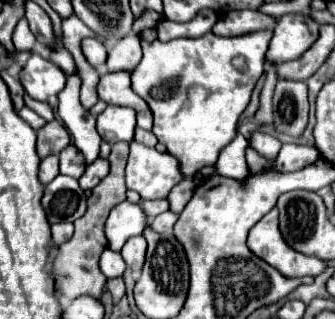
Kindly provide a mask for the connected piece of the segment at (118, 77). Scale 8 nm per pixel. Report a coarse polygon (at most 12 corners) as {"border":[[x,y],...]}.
{"border":[[130,72],[100,76],[98,98],[134,108],[138,126],[152,130],[148,104],[130,88]]}

